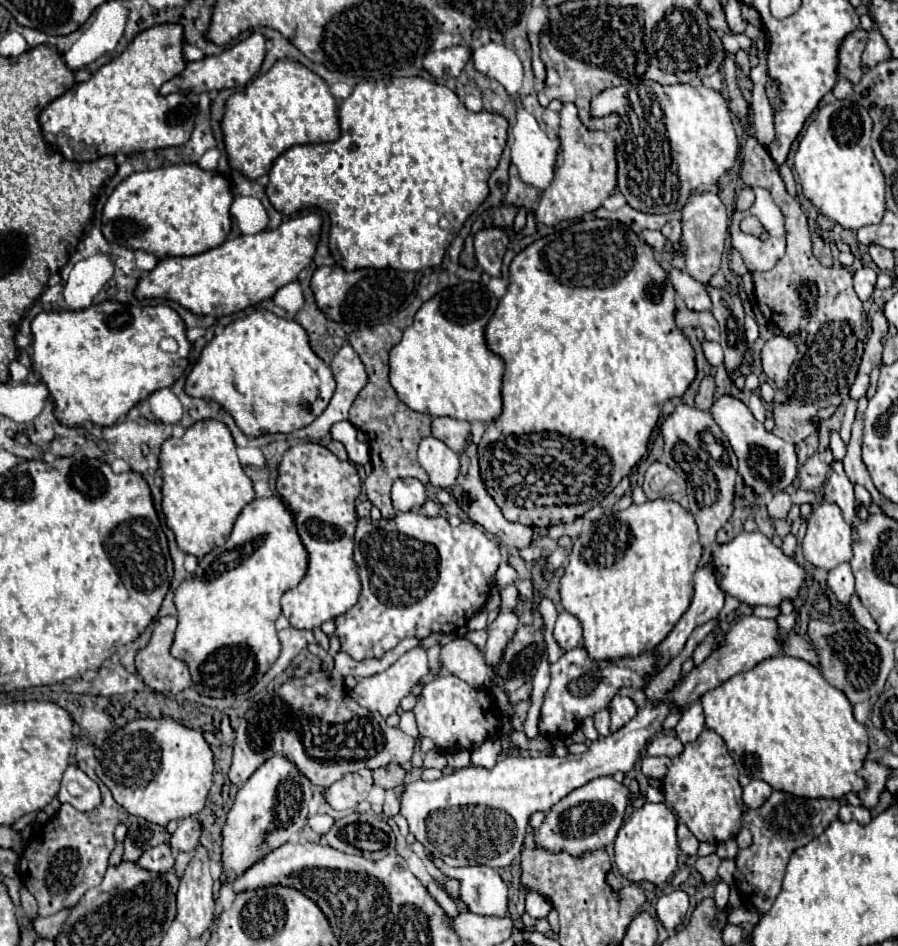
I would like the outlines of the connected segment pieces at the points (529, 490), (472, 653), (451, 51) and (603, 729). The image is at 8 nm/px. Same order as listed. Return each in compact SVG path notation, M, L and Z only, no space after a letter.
M581 220L569 224L563 230L557 230L549 236L535 240L523 252L519 252L509 266L509 286L505 296L499 300L495 314L485 326L485 342L489 350L503 358L505 376L503 376L503 412L495 422L485 426L485 434L477 446L479 452L479 472L485 482L487 492L501 508L503 516L511 522L521 522L531 528L549 528L561 522L575 522L589 508L597 506L623 476L645 456L647 442L657 426L659 412L665 400L679 398L689 388L695 378L695 352L687 342L685 334L675 326L675 290L667 280L661 264L653 258L653 250L637 238L637 234L623 226L621 222L611 220Z
M455 638L441 646L441 666L453 676L465 680L469 686L477 686L479 680L491 682L491 670L483 660L481 650L477 650L467 638Z
M451 46L439 52L427 52L423 58L423 68L435 78L455 78L471 58L469 46Z
M601 710L601 712L597 712L593 718L595 718L595 728L597 728L599 736L611 734L611 732L609 732L609 710Z

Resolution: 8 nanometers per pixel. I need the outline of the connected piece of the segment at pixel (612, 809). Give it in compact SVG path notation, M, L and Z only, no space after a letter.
M595 778L595 782L587 782L587 786L573 790L567 798L561 798L555 806L551 806L545 820L535 830L535 844L553 854L565 850L577 858L587 852L611 846L617 830L623 824L627 794L629 790L613 778Z

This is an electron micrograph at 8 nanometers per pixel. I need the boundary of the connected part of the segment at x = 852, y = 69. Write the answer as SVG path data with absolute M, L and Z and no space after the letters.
M857 28L847 38L841 42L839 48L839 64L837 72L843 74L847 80L857 84L861 80L861 52L865 50L867 44L867 30Z

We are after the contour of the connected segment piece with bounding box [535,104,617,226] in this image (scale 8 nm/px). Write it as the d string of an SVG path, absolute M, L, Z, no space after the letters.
M563 104L561 108L559 140L563 150L563 160L555 170L551 186L543 192L543 198L535 210L535 220L545 226L555 226L563 220L575 220L587 212L597 210L603 200L617 186L617 162L615 162L615 142L607 132L587 130L577 116L575 104Z

